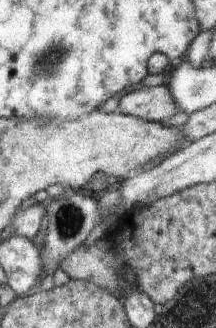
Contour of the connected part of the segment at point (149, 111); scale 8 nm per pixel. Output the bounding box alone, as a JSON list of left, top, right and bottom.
[117,86,179,123]

